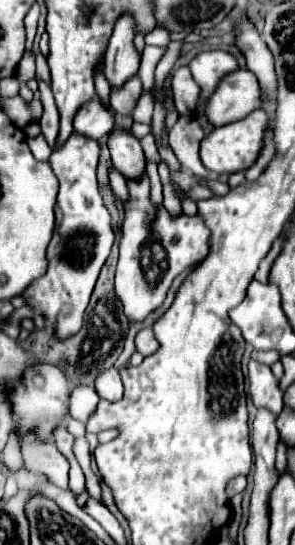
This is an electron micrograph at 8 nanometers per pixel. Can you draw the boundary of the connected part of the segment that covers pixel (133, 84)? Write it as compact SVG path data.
M134 76L134 78L128 80L128 84L124 84L122 88L112 88L110 104L112 104L112 108L114 108L116 112L120 112L120 114L132 112L136 100L140 98L140 92L142 92L142 84L140 84L140 80Z

